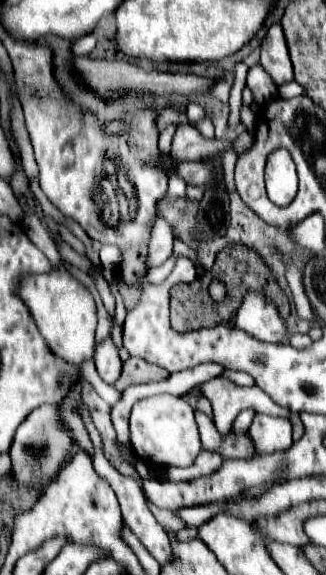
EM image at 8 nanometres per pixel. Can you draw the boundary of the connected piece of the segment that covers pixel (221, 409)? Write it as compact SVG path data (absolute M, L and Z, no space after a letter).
M217 376L209 382L197 386L203 390L203 396L211 400L213 420L221 434L227 434L237 418L237 414L245 408L255 408L257 412L267 412L275 416L287 416L289 410L279 408L259 386L241 388L227 380L225 376Z

